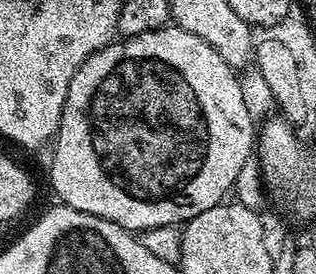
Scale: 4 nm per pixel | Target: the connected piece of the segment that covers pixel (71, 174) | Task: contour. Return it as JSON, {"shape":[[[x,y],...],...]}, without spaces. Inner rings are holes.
{"shape":[[[175,24],[159,28],[155,32],[143,32],[139,36],[114,40],[99,52],[95,52],[75,72],[71,80],[71,88],[67,88],[67,100],[63,104],[61,127],[55,135],[53,146],[53,163],[49,166],[49,182],[64,205],[75,208],[79,212],[87,212],[91,216],[103,216],[103,220],[111,220],[130,232],[140,232],[159,228],[160,226],[177,226],[190,222],[199,212],[207,212],[207,208],[215,208],[226,201],[225,194],[236,187],[237,177],[255,154],[255,115],[251,109],[250,99],[245,99],[245,90],[237,79],[238,71],[207,44],[207,40],[199,40],[195,32],[187,32]]]}

